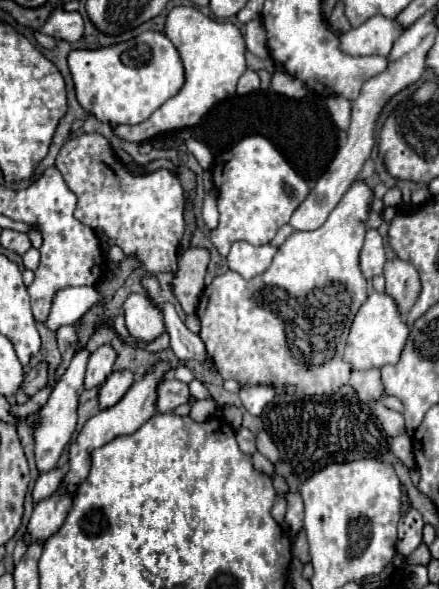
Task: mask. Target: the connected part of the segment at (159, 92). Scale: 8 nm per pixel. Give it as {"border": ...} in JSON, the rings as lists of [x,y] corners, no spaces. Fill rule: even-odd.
{"border":[[[161,32],[141,36],[99,50],[73,50],[69,70],[79,104],[101,122],[135,126],[145,122],[161,104],[175,96],[185,84],[185,70],[173,42]]]}

